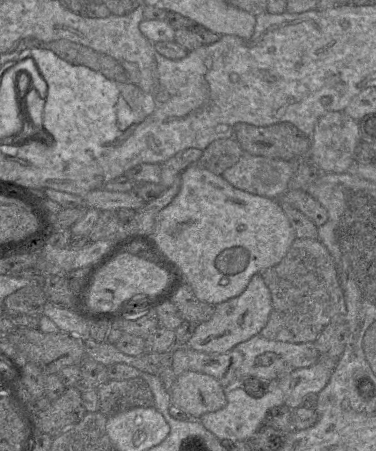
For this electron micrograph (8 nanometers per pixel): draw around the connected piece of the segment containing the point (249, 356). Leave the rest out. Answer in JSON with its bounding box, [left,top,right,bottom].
[233,334,319,383]

